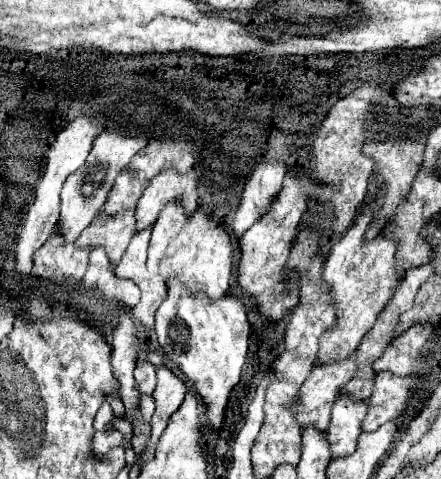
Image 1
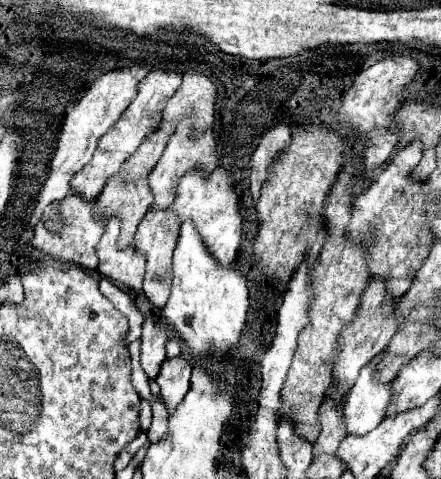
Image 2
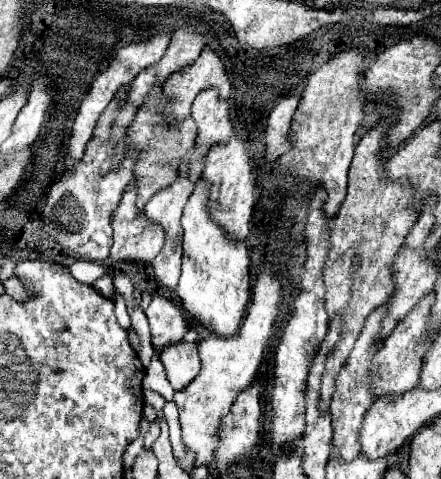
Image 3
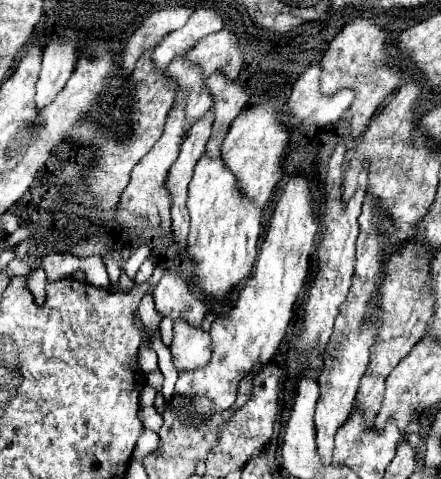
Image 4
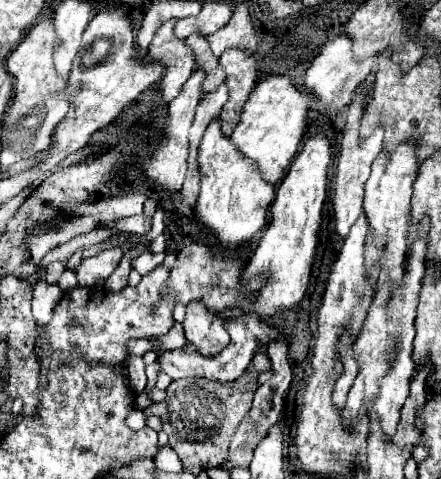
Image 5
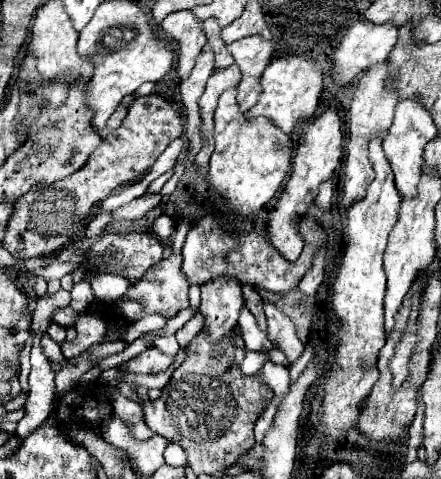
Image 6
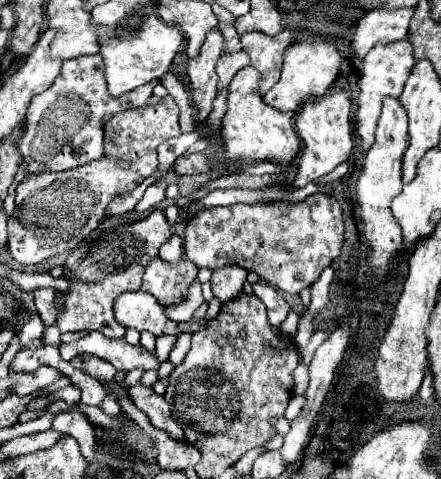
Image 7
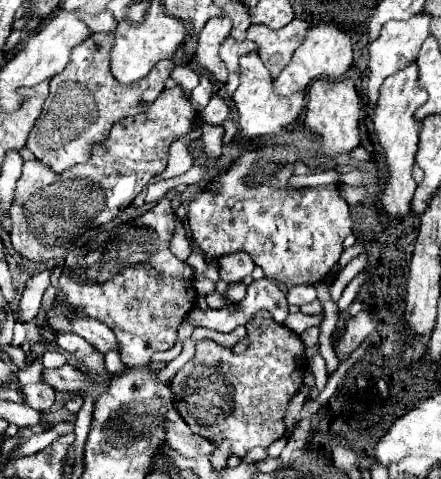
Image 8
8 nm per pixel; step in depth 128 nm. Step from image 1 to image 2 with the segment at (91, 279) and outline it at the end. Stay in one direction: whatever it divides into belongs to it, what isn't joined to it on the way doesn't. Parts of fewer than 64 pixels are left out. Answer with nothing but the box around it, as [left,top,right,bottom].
[98,216,144,292]

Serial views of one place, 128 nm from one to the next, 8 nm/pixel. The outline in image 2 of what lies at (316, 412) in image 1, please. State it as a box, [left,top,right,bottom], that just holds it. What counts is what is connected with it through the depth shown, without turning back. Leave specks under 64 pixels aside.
[330,278,400,402]

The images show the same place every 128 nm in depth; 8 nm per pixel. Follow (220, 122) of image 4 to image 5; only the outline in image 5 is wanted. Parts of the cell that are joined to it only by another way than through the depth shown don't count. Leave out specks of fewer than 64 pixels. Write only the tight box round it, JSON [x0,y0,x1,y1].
[220,48,258,134]

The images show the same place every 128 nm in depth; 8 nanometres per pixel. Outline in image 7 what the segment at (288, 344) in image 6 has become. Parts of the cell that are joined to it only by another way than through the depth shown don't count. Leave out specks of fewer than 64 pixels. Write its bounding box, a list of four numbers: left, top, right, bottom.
[252,280,290,328]

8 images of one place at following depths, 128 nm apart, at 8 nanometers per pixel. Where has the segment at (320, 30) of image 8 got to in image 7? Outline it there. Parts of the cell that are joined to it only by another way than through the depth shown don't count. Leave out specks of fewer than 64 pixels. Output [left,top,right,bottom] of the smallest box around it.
[264,40,344,110]

